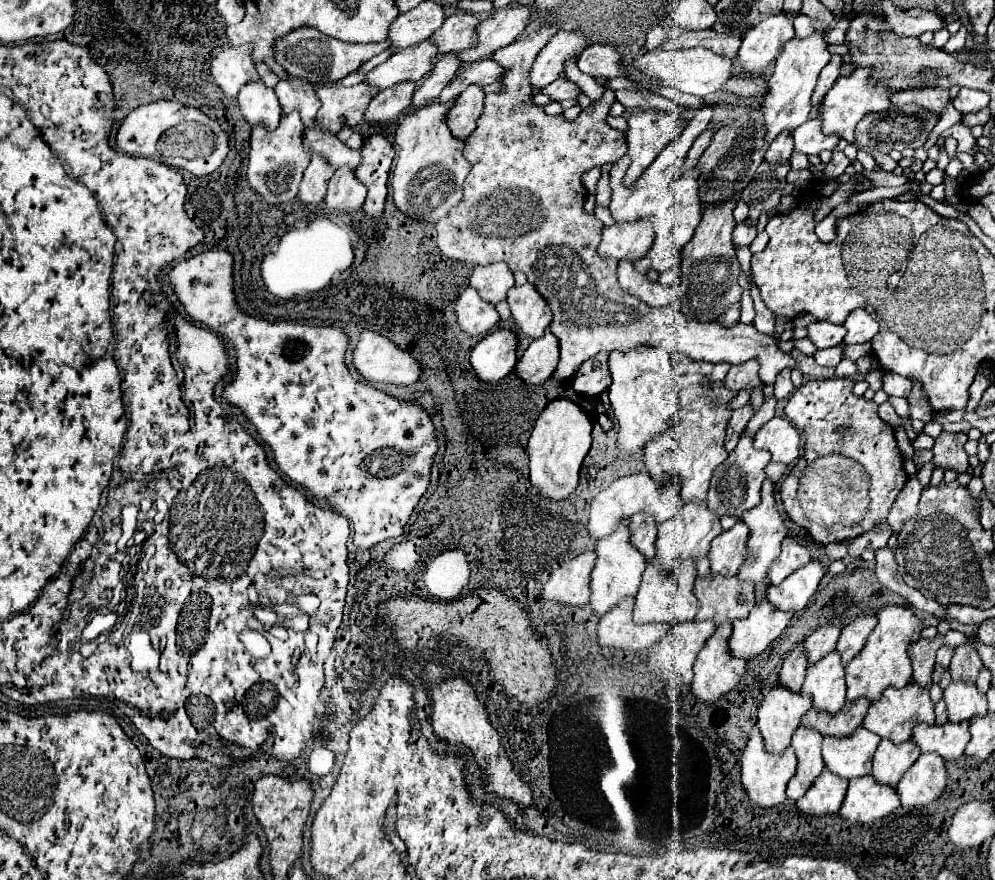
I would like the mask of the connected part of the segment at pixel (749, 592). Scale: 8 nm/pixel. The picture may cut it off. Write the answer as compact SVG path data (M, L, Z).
M709 575L707 579L697 579L695 597L701 603L695 619L709 619L717 627L735 619L745 619L755 605L753 583L739 581L737 577Z

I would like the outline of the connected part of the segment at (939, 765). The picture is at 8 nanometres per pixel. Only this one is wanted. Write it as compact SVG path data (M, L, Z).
M923 753L903 775L897 785L897 795L903 805L923 807L941 797L945 791L945 763L937 753Z

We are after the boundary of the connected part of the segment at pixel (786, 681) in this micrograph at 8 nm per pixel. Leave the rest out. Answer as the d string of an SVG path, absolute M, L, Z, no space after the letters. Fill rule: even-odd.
M797 645L783 661L783 669L779 673L779 685L797 693L805 681L805 669L807 669L805 651L803 645Z

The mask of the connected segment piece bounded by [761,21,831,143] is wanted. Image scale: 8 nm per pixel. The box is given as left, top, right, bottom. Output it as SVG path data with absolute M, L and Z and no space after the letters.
M819 21L813 23L817 33L807 37L807 39L791 39L785 43L781 55L775 61L775 73L769 79L769 91L763 99L761 105L761 113L765 119L765 141L771 143L779 133L789 131L793 133L793 129L797 129L799 125L803 125L809 119L809 111L811 111L811 93L817 85L819 73L821 69L829 63L831 55L827 53L827 41L823 35L825 25L821 25Z

